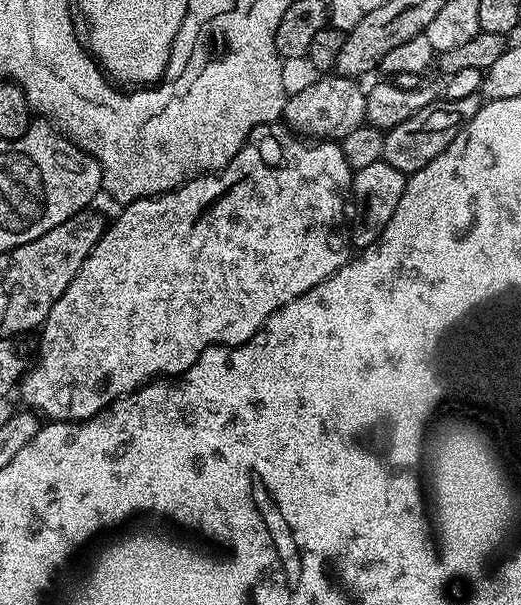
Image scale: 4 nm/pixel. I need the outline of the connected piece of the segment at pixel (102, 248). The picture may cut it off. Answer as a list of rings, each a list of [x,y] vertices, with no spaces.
[[[273,125],[262,130],[252,141],[246,142],[240,153],[221,170],[191,178],[174,191],[164,191],[149,199],[137,199],[134,203],[124,204],[120,208],[121,216],[106,226],[103,237],[95,249],[91,249],[79,273],[75,273],[75,281],[71,281],[63,297],[51,305],[51,313],[47,313],[45,322],[41,324],[41,348],[37,351],[37,363],[35,359],[19,384],[21,399],[25,402],[22,404],[49,421],[79,423],[158,377],[181,374],[195,365],[197,358],[209,347],[237,347],[240,343],[246,343],[280,307],[295,301],[295,297],[307,293],[307,289],[319,285],[319,281],[331,277],[343,264],[349,262],[351,243],[346,235],[345,203],[347,207],[351,199],[353,173],[347,165],[347,157],[343,157],[340,142],[306,141],[294,134],[288,126]]]

